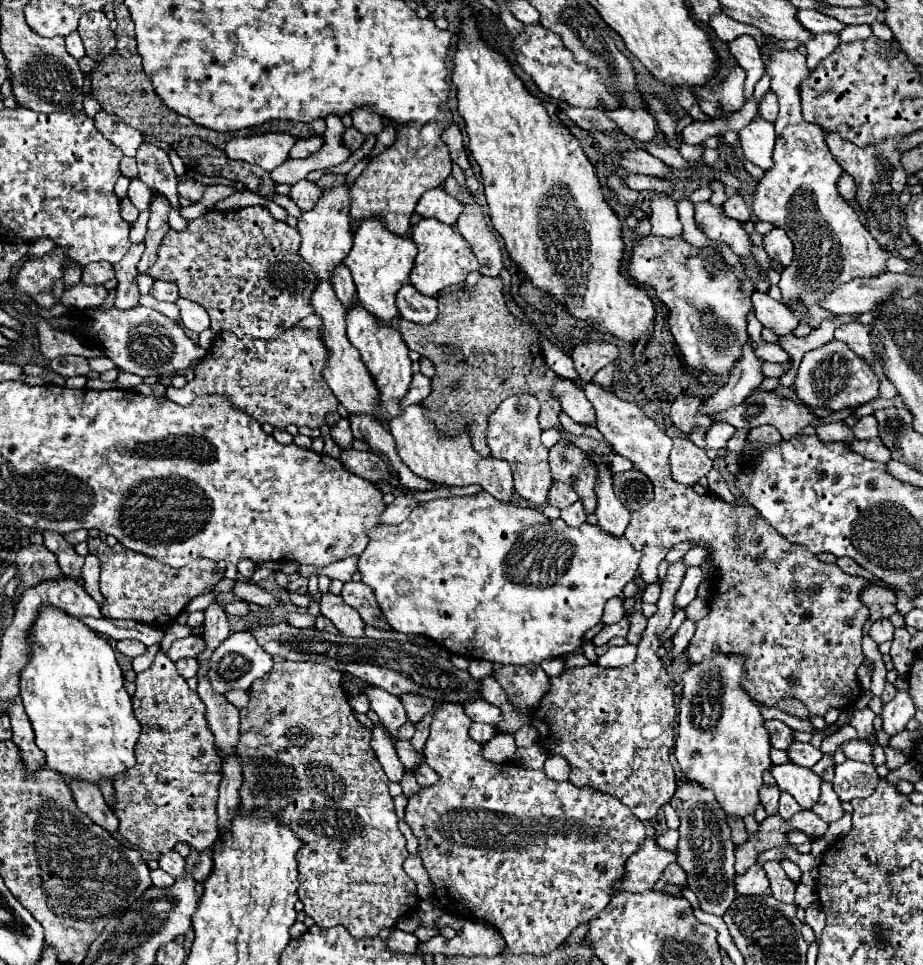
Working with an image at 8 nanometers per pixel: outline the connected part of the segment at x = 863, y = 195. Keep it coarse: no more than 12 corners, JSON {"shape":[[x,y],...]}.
{"shape":[[903,137],[867,147],[825,139],[857,183],[857,201],[879,245],[901,231]]}

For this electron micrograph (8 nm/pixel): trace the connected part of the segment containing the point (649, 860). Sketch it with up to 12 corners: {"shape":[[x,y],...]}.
{"shape":[[645,839],[613,893],[653,889],[677,851]]}

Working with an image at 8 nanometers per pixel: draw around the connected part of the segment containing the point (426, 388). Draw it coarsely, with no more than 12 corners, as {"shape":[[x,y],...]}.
{"shape":[[415,373],[401,409],[421,403],[431,393],[431,379]]}

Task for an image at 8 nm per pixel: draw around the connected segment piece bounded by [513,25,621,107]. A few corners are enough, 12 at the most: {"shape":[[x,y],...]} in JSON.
{"shape":[[543,25],[513,41],[545,95],[575,107],[619,107],[599,75],[575,63]]}

